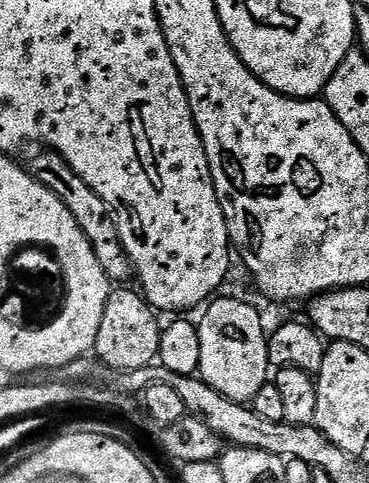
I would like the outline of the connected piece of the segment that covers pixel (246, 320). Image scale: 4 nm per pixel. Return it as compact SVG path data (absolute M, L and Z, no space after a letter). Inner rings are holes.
M218 296L205 307L206 315L197 323L200 336L200 368L198 374L220 396L243 404L253 403L256 392L264 388L271 377L268 360L268 330L262 327L262 318L254 306L238 298Z

